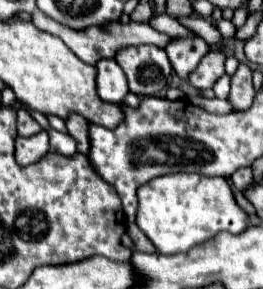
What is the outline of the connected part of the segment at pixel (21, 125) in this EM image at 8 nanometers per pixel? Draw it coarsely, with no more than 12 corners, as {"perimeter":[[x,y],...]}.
{"perimeter":[[24,108],[16,112],[18,136],[34,136],[42,126]]}

